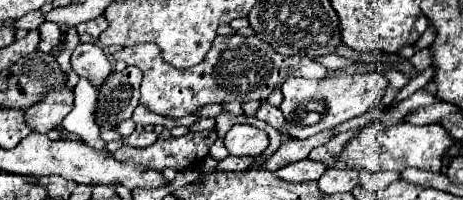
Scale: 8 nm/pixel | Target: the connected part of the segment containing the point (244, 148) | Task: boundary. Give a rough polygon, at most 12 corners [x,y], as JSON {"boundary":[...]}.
{"boundary":[[233,125],[225,135],[231,155],[255,157],[269,145],[265,131]]}

